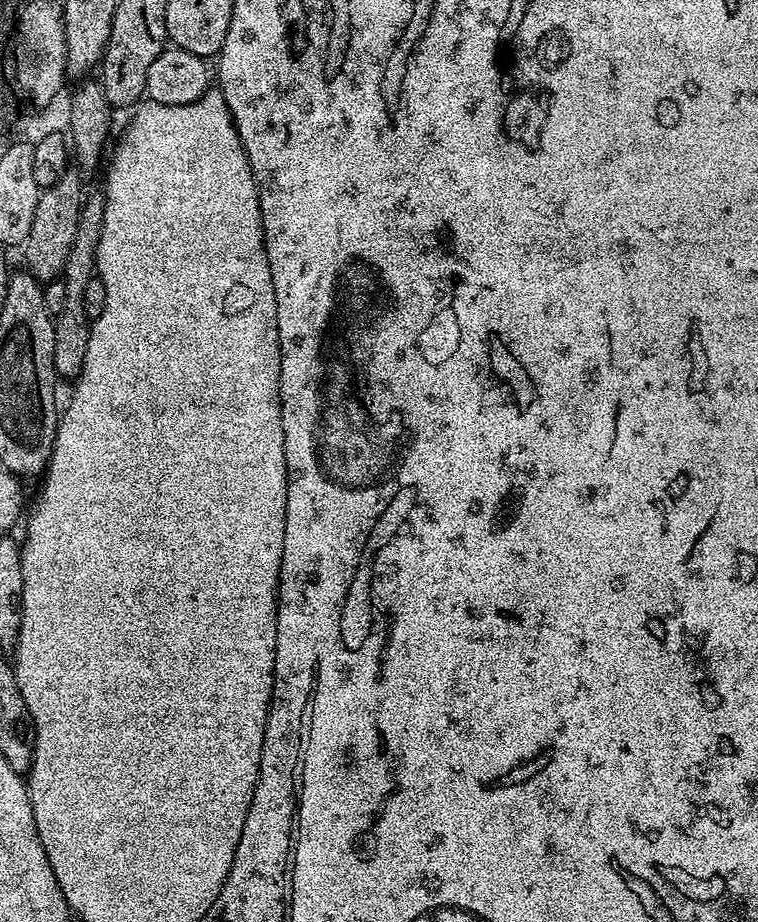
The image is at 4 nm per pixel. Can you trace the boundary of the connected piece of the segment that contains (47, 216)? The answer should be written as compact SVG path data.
M76 170L64 172L58 182L43 189L38 198L38 210L34 210L34 223L30 234L22 245L24 256L28 259L27 271L37 280L47 282L57 279L63 273L74 238L78 234L80 205L84 203L85 189L80 189L81 173Z

